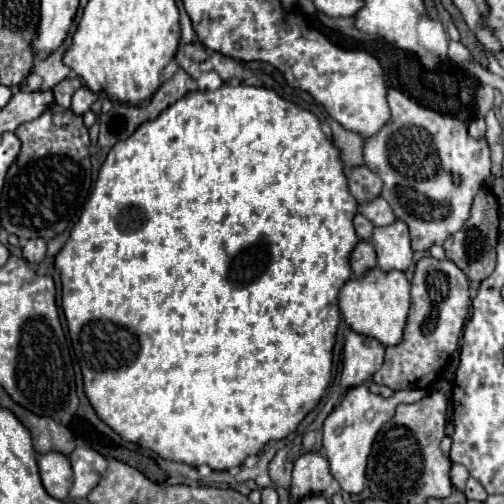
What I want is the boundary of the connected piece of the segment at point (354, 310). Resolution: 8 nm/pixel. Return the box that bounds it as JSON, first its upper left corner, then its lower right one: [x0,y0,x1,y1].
[339,268,411,348]

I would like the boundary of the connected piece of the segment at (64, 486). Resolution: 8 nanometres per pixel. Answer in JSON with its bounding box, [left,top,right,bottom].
[39,452,73,500]

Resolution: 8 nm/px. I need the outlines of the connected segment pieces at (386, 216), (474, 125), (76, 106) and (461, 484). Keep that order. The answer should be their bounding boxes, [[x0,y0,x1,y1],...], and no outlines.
[[359,198,395,226],[469,118,487,140],[71,86,105,116],[451,464,469,490]]

